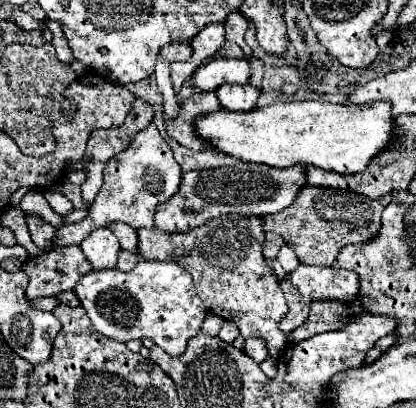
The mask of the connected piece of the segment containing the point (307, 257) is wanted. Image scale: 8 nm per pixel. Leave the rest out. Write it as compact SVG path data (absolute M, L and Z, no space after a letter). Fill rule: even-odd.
M304 186L292 206L282 210L280 214L270 214L262 218L264 232L276 232L286 242L290 242L302 264L332 266L340 248L366 242L376 236L376 232L380 230L380 214L388 204L390 198L372 200L350 190Z

